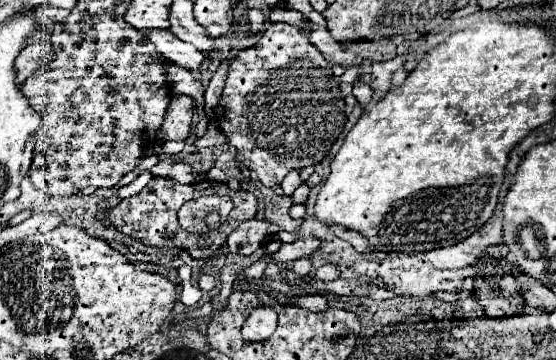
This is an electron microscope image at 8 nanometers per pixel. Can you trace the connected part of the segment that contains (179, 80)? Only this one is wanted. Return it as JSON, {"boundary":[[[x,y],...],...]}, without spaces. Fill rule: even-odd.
{"boundary":[[[170,63],[166,71],[168,71],[168,85],[170,85],[172,93],[182,93],[182,95],[188,95],[192,99],[204,97],[204,87],[196,79],[194,73],[190,73],[188,69],[182,69],[174,63]]]}

